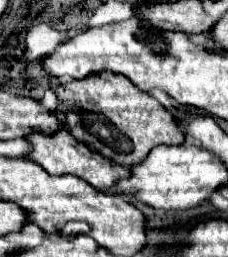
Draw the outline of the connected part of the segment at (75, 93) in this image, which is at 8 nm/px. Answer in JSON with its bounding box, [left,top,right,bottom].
[54,73,184,167]

